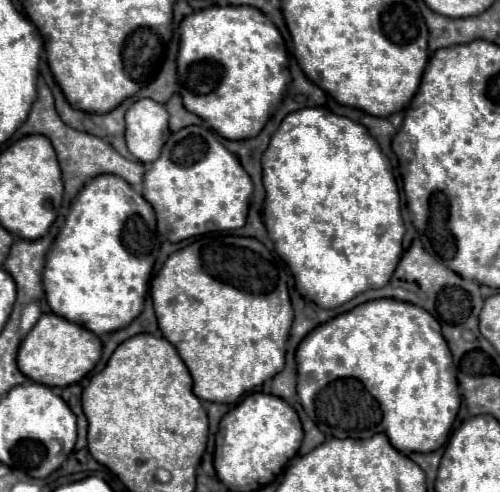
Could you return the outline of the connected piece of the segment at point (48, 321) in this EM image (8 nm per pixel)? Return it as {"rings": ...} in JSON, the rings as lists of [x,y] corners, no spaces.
{"rings":[[[45,313],[39,317],[35,327],[25,335],[19,347],[17,363],[25,377],[47,387],[67,387],[79,383],[101,359],[101,341],[89,329],[71,323],[55,313]]]}

